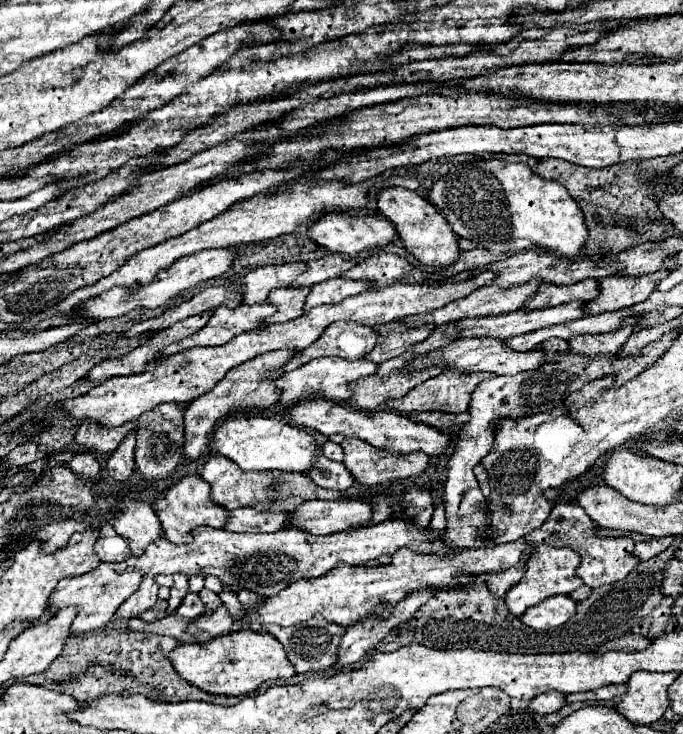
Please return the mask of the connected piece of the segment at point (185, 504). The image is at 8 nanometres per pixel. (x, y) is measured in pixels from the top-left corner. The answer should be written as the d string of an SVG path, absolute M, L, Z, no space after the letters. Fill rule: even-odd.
M194 475L184 477L172 489L168 489L164 497L156 499L154 509L158 513L162 527L164 527L164 537L172 543L188 543L192 539L192 529L196 529L200 525L224 527L224 523L228 519L228 511L212 501L210 485L204 479L194 477Z

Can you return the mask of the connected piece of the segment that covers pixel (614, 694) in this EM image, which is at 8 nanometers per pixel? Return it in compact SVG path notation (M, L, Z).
M606 685L606 687L600 687L600 689L594 689L592 693L584 693L580 697L582 699L596 699L596 701L604 701L604 699L612 699L612 701L620 701L620 697L626 693L626 685Z

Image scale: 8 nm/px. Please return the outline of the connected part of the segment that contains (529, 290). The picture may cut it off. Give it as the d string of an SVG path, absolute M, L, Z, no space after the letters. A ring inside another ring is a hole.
M530 281L512 289L500 289L496 285L488 285L482 289L476 289L464 299L456 299L428 315L420 317L408 317L404 319L406 327L420 327L420 325L444 325L444 323L456 323L466 317L490 317L490 315L504 315L510 311L516 311L522 307L522 303L532 297L538 289L540 281Z

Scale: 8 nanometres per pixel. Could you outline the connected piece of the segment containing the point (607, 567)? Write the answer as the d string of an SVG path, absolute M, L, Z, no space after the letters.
M576 503L554 505L548 521L544 521L544 525L540 529L532 531L528 537L522 537L518 543L522 543L522 549L526 549L526 547L536 549L538 545L574 549L576 553L580 553L580 559L582 559L578 569L576 569L576 575L588 587L600 587L600 585L620 581L640 563L640 559L636 559L632 553L634 551L634 539L632 537L600 537L596 523Z

